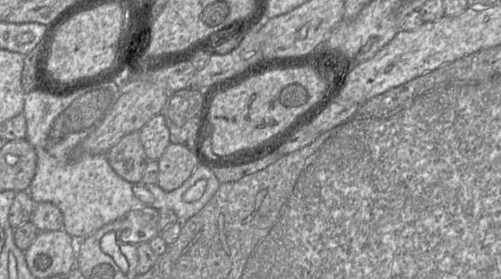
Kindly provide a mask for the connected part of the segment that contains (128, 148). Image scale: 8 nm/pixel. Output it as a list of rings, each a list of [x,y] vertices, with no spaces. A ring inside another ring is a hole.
[[[139,131],[124,136],[106,154],[107,160],[122,179],[140,183],[149,162],[140,140]]]

